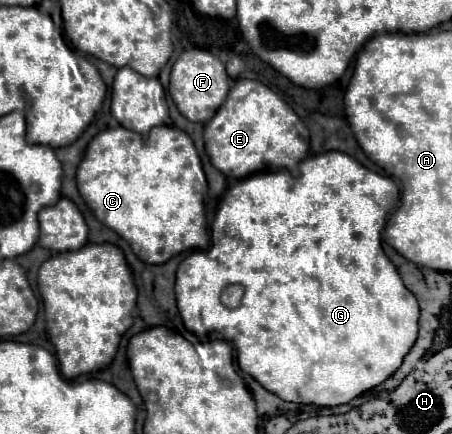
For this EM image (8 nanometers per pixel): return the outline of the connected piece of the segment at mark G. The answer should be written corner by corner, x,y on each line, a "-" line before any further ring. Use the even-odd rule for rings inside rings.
327,151
321,155
307,157
297,165
295,173
281,169
281,171
257,173
247,179
241,179
225,193
221,209
215,215
215,221
211,225
211,241
213,241
211,247
207,251
199,250
189,253
177,269
175,293
177,293
177,307
185,327
201,338
212,333
219,333
225,341
233,343
241,371
249,373
267,391
275,393
277,397
285,401
303,403
303,405
319,405
319,407
337,407
381,385
387,377
391,377
399,369
403,357
413,347
417,339
417,321
419,321
419,305
415,295
403,285
395,265
387,259
381,247
381,231
385,228
389,211
396,208
397,201
399,201
399,189
391,177
365,169
359,161
355,161
353,157
341,151
-
231,283
239,283
245,287
245,297
241,305
235,309
229,309
219,301
223,287

